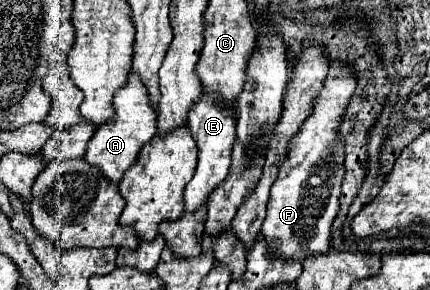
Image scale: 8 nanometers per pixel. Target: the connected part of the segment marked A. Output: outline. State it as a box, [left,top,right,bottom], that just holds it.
[85,71,157,183]

